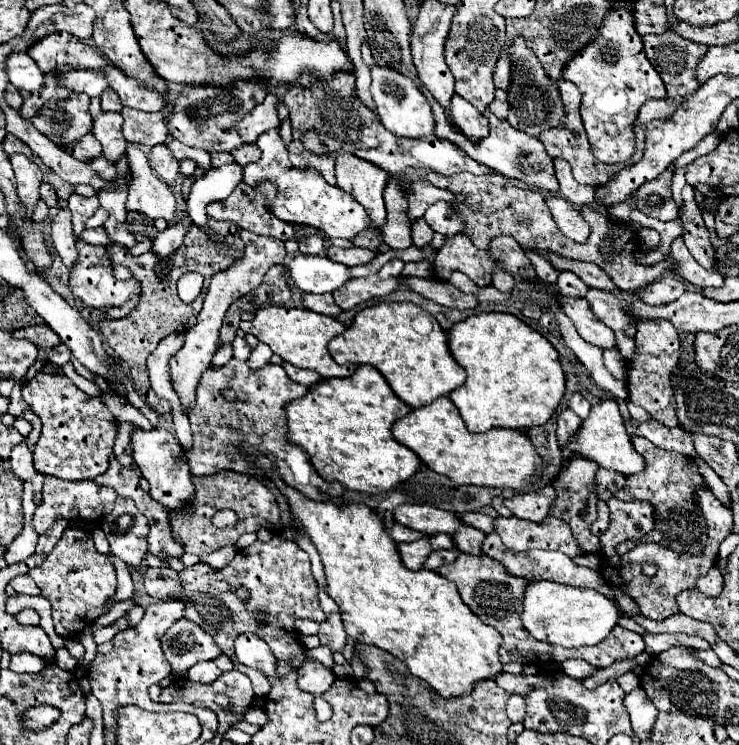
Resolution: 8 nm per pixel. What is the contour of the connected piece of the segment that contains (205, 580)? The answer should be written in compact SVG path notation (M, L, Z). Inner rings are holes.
M273 537L269 543L255 541L253 545L239 549L235 559L223 569L213 569L207 563L197 563L193 567L185 567L179 577L183 585L183 597L179 599L185 605L185 619L195 621L203 631L211 633L215 643L219 643L219 649L231 657L235 669L243 671L251 679L255 695L267 697L269 681L261 671L243 667L235 659L233 641L245 631L263 637L263 641L269 645L269 649L277 657L279 677L285 677L291 669L299 669L309 659L315 659L321 665L327 665L327 669L333 669L333 651L327 647L305 649L299 641L299 631L295 629L297 619L325 619L319 607L319 589L311 575L309 555L295 541L283 541L281 537ZM237 587L249 589L251 597L247 601L239 601L235 595Z

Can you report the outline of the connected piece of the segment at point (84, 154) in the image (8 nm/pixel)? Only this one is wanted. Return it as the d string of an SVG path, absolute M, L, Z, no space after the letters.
M87 133L87 137L79 139L75 145L61 145L61 147L65 147L67 153L71 153L71 157L79 161L89 161L101 155L101 143L91 133Z

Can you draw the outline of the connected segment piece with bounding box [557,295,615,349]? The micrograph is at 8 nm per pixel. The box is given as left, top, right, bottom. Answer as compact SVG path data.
M559 295L557 299L563 311L571 317L579 335L587 343L593 343L601 349L615 349L615 333L611 333L611 329L607 329L607 325L603 325L603 321L599 321L591 313L587 299L573 299L573 297L563 297L563 295Z

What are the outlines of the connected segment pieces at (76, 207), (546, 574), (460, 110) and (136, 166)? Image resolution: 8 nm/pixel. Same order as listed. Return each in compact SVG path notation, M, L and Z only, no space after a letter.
M71 193L71 197L69 197L69 209L73 213L73 231L75 231L75 237L85 229L87 217L91 217L97 207L99 207L99 195L81 197L77 193Z
M491 533L483 541L483 553L489 555L489 557L493 557L493 559L497 559L497 561L501 561L511 575L525 577L529 581L547 579L547 581L557 581L557 583L573 585L573 587L589 587L589 589L595 589L595 591L599 591L599 593L603 593L603 595L607 595L607 597L613 599L611 589L609 589L609 585L605 583L605 579L603 579L603 575L599 571L575 565L569 557L565 557L559 551L513 551L513 549L505 549L501 537L497 533Z
M453 95L451 99L451 117L455 121L455 125L459 125L459 129L473 141L479 141L483 137L487 137L489 133L489 123L487 119L481 119L481 113L463 97Z
M127 143L127 161L129 161L129 173L131 173L131 179L129 179L129 199L127 199L127 209L129 211L139 211L139 213L145 213L147 217L151 219L167 219L171 221L175 211L177 211L177 201L175 201L175 195L173 191L151 171L149 167L149 159L147 155L143 153L143 149L135 143Z

